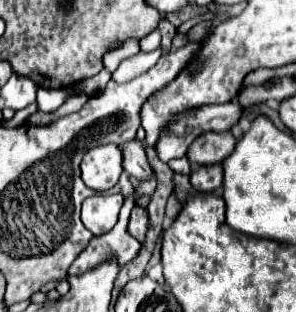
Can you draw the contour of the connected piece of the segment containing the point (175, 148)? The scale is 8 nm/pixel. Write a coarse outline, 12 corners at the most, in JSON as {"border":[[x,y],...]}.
{"border":[[237,102],[181,114],[155,146],[161,162],[187,154],[203,132],[239,122]]}

